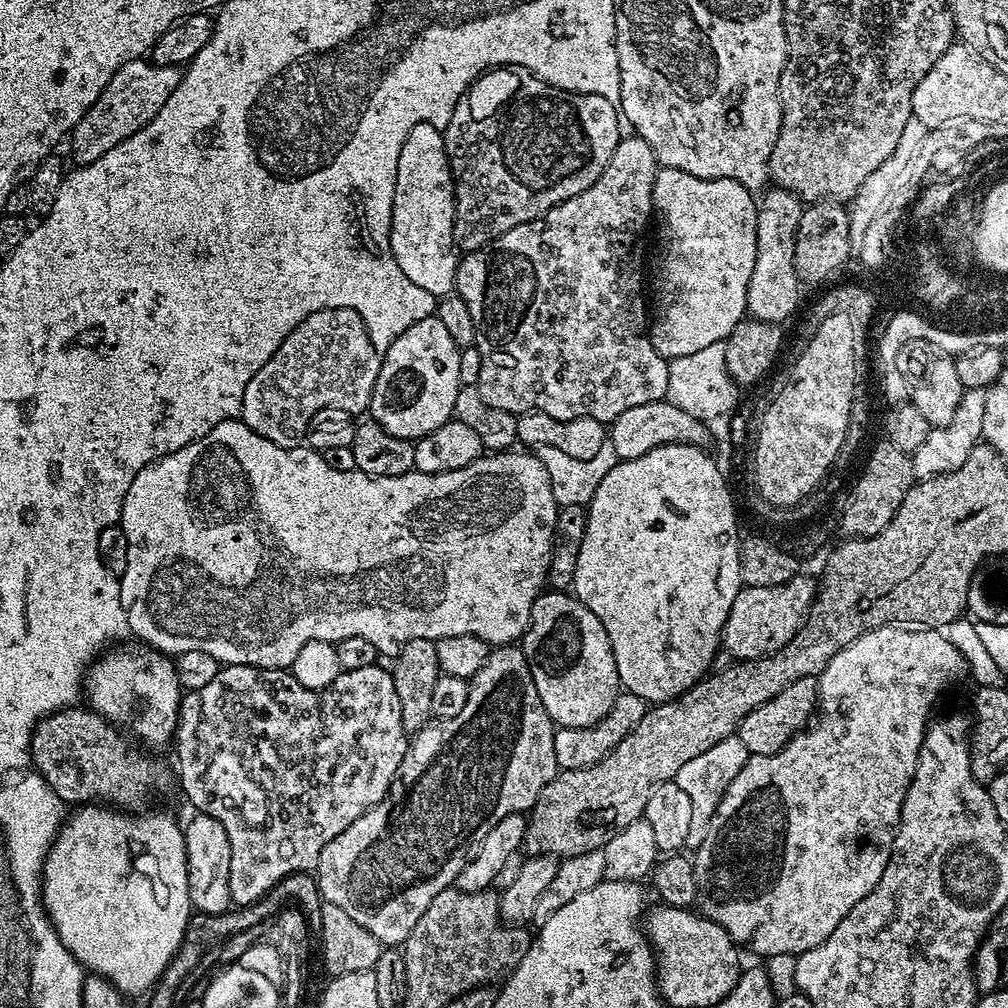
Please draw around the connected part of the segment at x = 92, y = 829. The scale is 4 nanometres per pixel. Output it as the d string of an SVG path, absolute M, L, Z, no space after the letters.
M96 802L77 807L73 812L76 813L74 813L73 816L71 813L71 815L65 819L64 823L61 824L60 831L56 834L56 841L52 843L52 849L49 850L47 858L44 859L44 871L42 873L42 903L45 913L48 919L51 920L52 927L55 928L58 938L62 942L62 946L66 946L66 950L70 950L70 954L79 962L81 968L87 970L89 973L103 976L104 979L109 980L119 992L124 993L125 997L133 998L132 996L140 995L143 997L145 994L151 993L152 989L155 988L156 981L160 979L160 976L166 970L166 966L170 962L170 958L175 954L178 950L178 946L182 942L184 932L188 929L188 919L194 914L194 909L190 902L190 890L188 889L188 875L186 874L186 866L188 865L186 862L186 842L184 841L184 830L181 821L168 820L168 816L164 812L148 812L145 816L132 816L136 814L129 814L127 811L117 810L112 806L103 808Z

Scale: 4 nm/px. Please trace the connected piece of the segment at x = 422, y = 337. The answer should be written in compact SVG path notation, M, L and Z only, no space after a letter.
M434 314L414 322L410 330L398 334L382 353L378 378L368 403L371 419L382 426L386 434L413 442L453 419L458 390L462 386L458 374L460 349Z

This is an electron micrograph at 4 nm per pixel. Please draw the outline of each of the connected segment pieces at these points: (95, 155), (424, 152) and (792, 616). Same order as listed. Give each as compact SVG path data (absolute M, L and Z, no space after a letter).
M148 58L131 60L122 65L88 109L88 113L70 129L72 152L80 159L77 161L89 164L102 158L106 150L114 150L118 142L130 138L130 134L150 123L154 114L162 110L166 98L170 98L170 94L174 94L180 85L181 75L179 67L160 66Z
M419 124L406 134L406 140L400 146L398 170L394 178L394 202L392 203L392 221L390 222L390 246L398 262L398 270L422 286L422 290L437 298L449 295L456 287L456 266L458 249L454 242L454 222L456 221L456 184L452 181L452 168L448 164L448 155L444 149L444 133L433 124Z
M798 574L790 578L790 582L779 584L778 586L758 586L757 588L741 587L738 598L734 598L734 606L730 606L730 614L724 623L722 633L723 651L728 651L732 658L737 661L757 660L763 656L769 656L771 652L779 652L794 638L794 634L804 625L808 615L808 609L812 607L812 602L816 598L818 584L815 579Z

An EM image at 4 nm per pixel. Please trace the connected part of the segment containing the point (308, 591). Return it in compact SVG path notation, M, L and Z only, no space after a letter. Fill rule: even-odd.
M239 418L218 422L218 426L214 426L214 430L210 430L210 434L206 434L186 446L182 446L182 450L174 450L170 454L161 457L160 460L145 466L136 475L134 482L130 482L130 490L126 490L124 505L120 511L118 523L120 529L126 534L128 549L126 550L126 570L119 573L118 579L120 581L120 601L128 619L128 631L132 636L136 635L138 639L146 643L143 645L146 645L149 649L163 652L173 658L177 658L184 651L202 651L205 654L210 654L212 658L217 660L220 666L249 664L259 669L282 668L285 670L291 669L298 650L302 650L302 646L306 646L306 642L314 642L315 640L331 640L335 642L342 638L367 638L370 642L374 642L376 651L381 657L388 656L388 658L395 657L402 645L414 638L438 641L451 636L470 634L471 636L482 638L490 646L511 645L523 637L524 631L528 628L528 623L530 622L530 610L534 606L536 599L540 597L541 592L545 591L548 582L548 567L550 566L550 550L552 549L552 531L554 530L554 522L556 521L556 513L558 511L550 476L546 474L546 466L542 466L539 455L529 454L527 451L524 451L525 453L516 451L505 450L503 452L482 454L477 460L470 462L470 466L462 466L462 470L450 470L442 474L426 474L425 472L413 470L397 476L371 476L365 472L357 472L355 470L351 472L334 470L334 466L326 466L321 453L315 452L313 448L307 446L283 448L280 444L270 442L270 438L262 438L262 434L250 430L250 426L246 426L244 421Z

